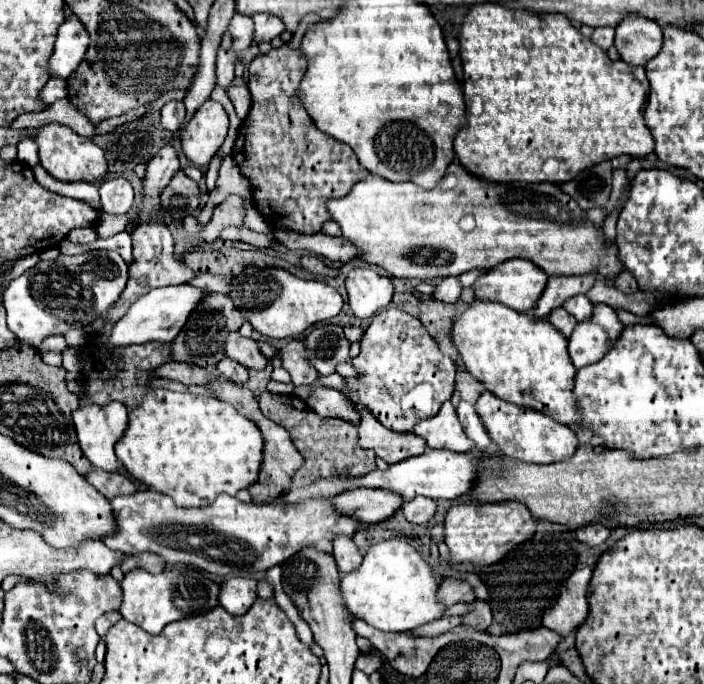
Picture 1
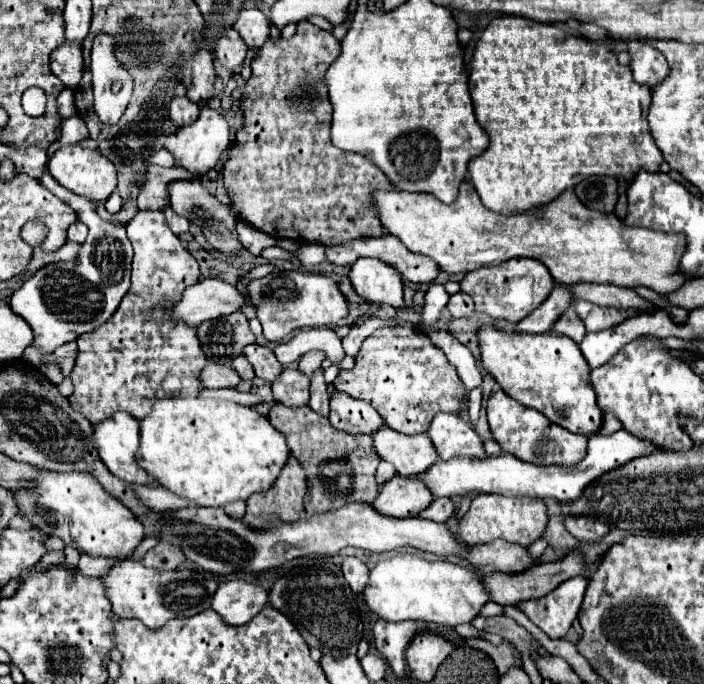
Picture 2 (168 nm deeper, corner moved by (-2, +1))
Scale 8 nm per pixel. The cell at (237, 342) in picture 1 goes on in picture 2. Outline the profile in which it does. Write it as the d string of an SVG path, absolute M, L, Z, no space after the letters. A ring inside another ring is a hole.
M247 345L247 349L243 349L243 353L249 359L249 363L255 367L255 375L265 379L267 383L273 383L281 375L283 365L275 359L271 349L261 347L261 345Z

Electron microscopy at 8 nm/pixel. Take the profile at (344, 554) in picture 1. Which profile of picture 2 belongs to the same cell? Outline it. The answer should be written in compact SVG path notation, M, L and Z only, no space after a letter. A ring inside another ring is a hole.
M345 557L341 569L343 569L343 577L349 583L353 593L361 593L367 587L367 583L369 583L369 569L367 569L367 565L361 559Z

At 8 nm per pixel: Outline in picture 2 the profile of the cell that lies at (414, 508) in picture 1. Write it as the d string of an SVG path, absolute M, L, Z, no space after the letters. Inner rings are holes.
M447 497L435 499L435 501L431 503L431 507L427 507L427 509L421 513L421 517L427 517L427 519L431 519L431 521L435 521L435 523L445 523L445 521L449 521L453 515L455 515L455 505L453 505L453 501L447 499Z

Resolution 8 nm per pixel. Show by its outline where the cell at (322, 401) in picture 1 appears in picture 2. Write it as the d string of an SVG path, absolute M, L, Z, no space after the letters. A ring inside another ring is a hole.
M339 391L333 393L329 421L331 425L335 425L335 429L341 429L351 435L375 433L385 425L379 413L371 405L367 405L367 401L347 397Z

